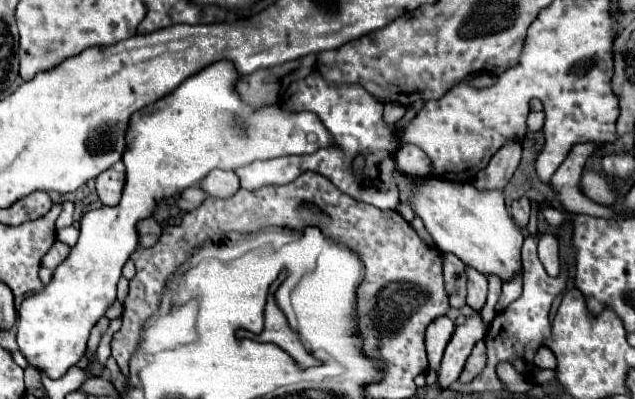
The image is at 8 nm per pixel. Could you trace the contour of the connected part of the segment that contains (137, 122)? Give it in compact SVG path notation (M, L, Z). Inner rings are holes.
M220 60L220 62L214 62L212 66L206 66L204 70L200 70L198 74L194 74L192 78L188 78L184 84L180 84L172 94L168 94L166 98L162 98L160 102L156 102L156 106L148 106L144 110L140 110L136 116L130 118L128 122L128 130L126 130L126 150L124 150L124 156L122 156L122 162L126 166L126 184L124 184L124 192L122 192L122 198L116 206L102 206L100 210L90 210L82 216L80 220L80 238L76 242L76 246L72 246L70 250L70 256L54 270L54 276L50 280L48 286L42 288L42 292L36 292L32 296L28 296L22 304L20 304L20 310L18 310L18 346L20 346L20 352L26 356L26 360L34 366L34 368L42 368L50 378L60 378L68 372L68 368L72 368L74 364L78 364L78 360L84 356L84 348L86 348L86 342L88 342L88 336L90 336L90 330L94 328L94 324L106 314L106 310L116 302L116 284L122 276L122 266L126 264L126 260L130 258L130 254L138 248L138 222L152 216L154 214L154 208L158 206L158 202L170 198L170 196L176 196L180 192L184 192L186 188L190 186L198 186L206 174L214 168L220 168L220 170L238 170L242 166L248 166L256 160L272 160L272 158L280 158L280 156L290 156L290 154L312 154L320 148L330 148L332 146L332 134L328 132L328 128L322 126L322 120L312 114L312 112L292 112L292 110L286 110L282 104L268 104L268 106L260 106L260 108L252 108L248 102L242 100L242 96L238 94L236 90L236 84L240 80L240 74L236 72L234 64L230 60Z

